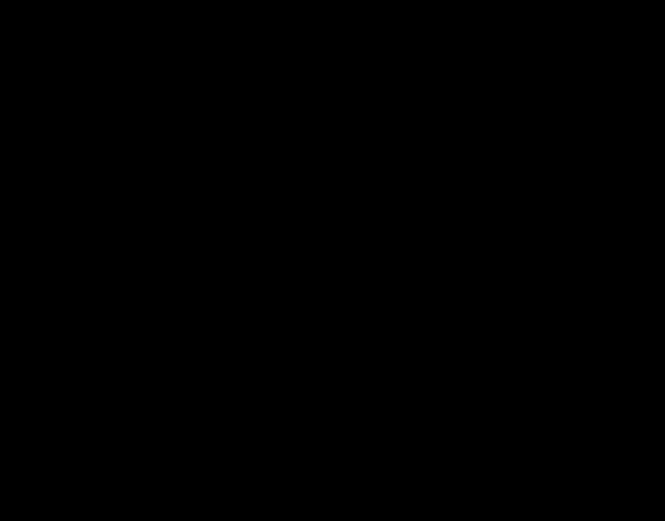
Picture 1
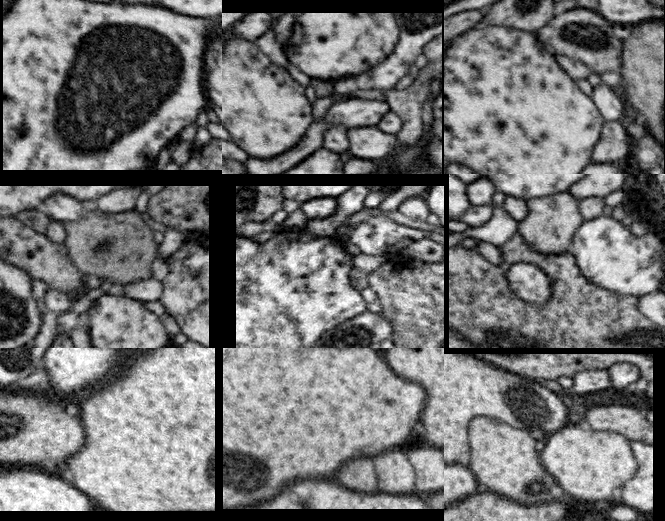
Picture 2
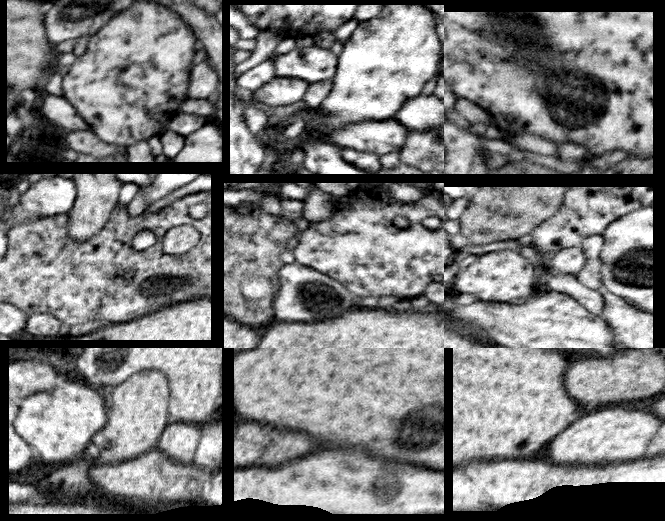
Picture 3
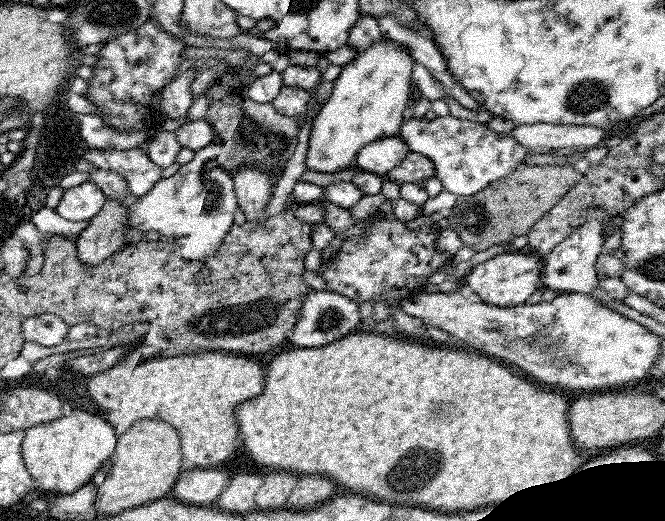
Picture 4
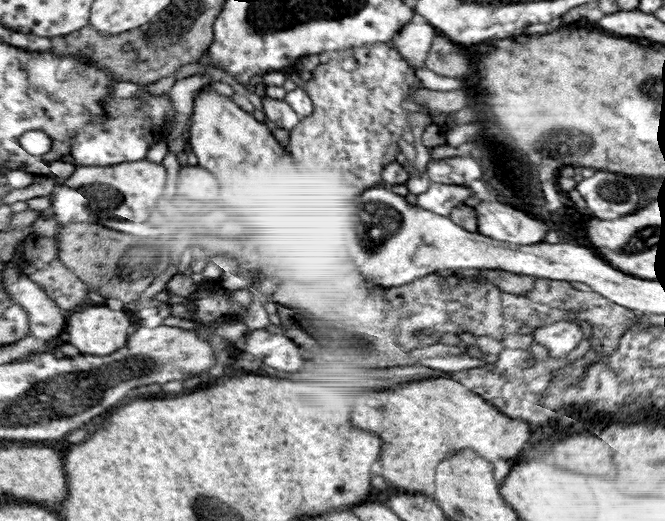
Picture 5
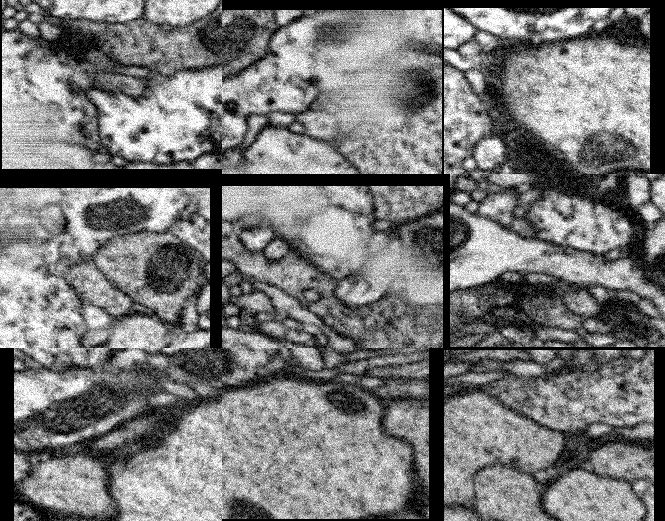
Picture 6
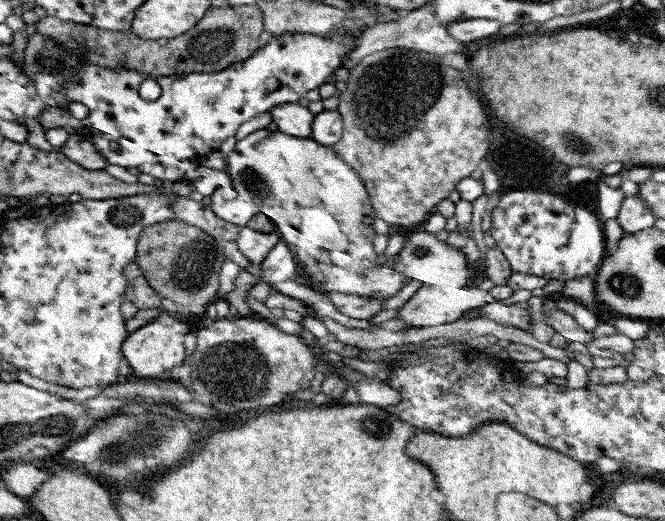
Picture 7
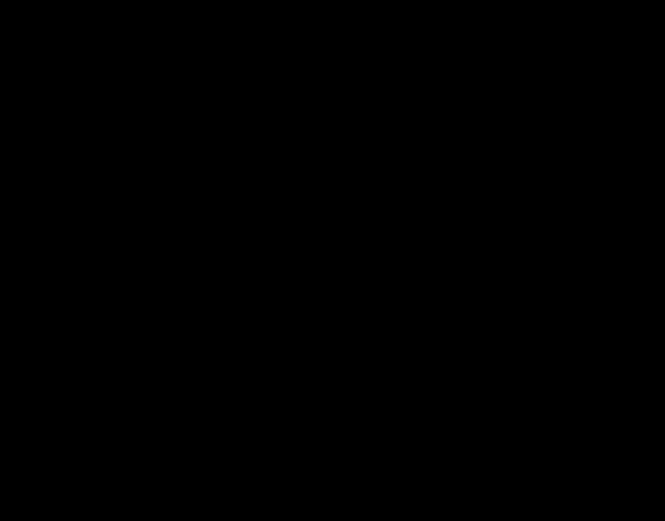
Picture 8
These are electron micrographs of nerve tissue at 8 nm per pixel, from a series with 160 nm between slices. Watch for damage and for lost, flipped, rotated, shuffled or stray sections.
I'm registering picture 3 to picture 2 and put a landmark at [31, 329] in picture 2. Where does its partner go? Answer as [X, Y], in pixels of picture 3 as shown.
[599, 275]

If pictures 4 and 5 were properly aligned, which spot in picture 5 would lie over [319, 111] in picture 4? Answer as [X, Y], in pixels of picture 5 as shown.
[265, 133]

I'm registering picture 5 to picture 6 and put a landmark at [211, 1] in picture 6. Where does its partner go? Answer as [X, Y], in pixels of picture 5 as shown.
[152, 5]

